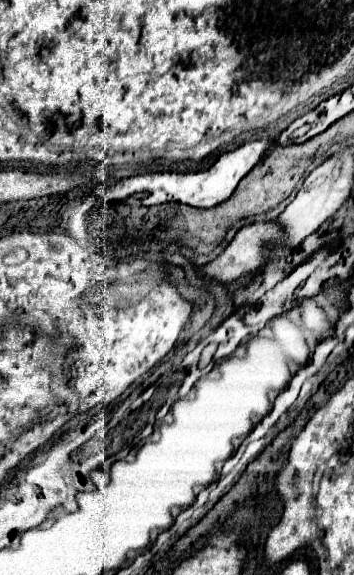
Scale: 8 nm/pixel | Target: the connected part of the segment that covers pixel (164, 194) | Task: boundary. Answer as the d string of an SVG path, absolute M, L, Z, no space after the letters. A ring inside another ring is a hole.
M262 139L262 141L252 141L252 143L244 143L242 147L238 147L236 151L224 153L210 169L206 171L194 171L194 173L144 173L144 175L136 175L136 177L128 177L116 183L106 183L106 185L96 185L90 193L86 193L86 197L102 197L106 201L122 201L122 203L130 203L130 197L134 193L142 193L144 191L144 207L150 205L162 205L168 201L174 203L184 203L184 205L192 205L192 207L216 207L222 201L226 201L236 185L240 183L240 179L256 165L260 163L266 153L270 151L272 139Z

